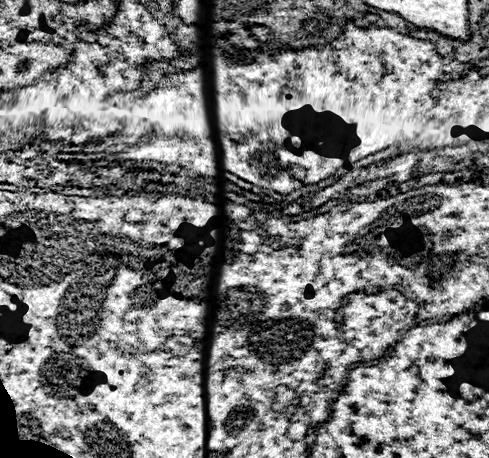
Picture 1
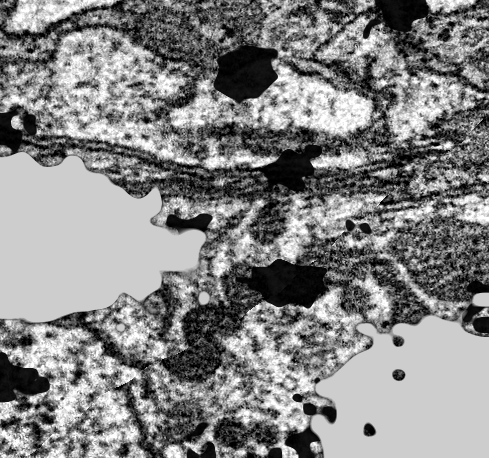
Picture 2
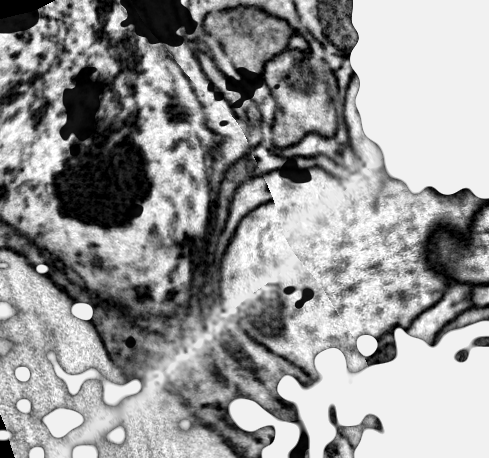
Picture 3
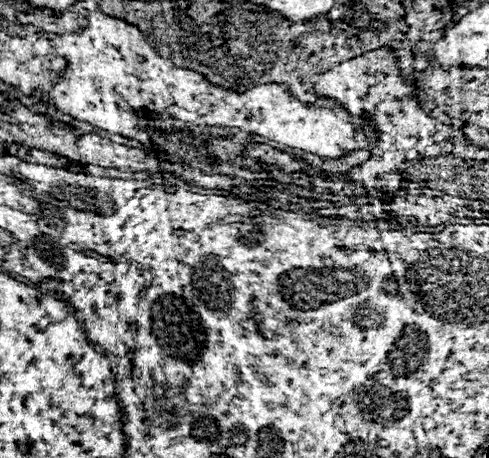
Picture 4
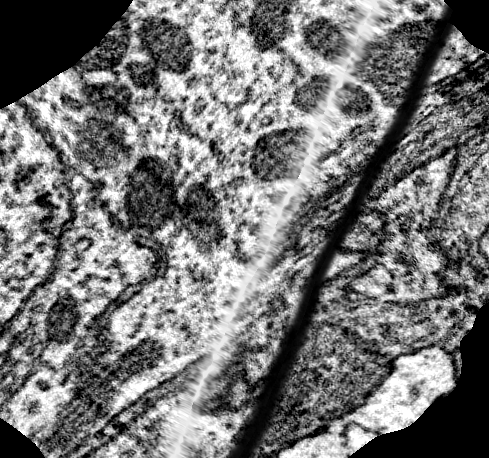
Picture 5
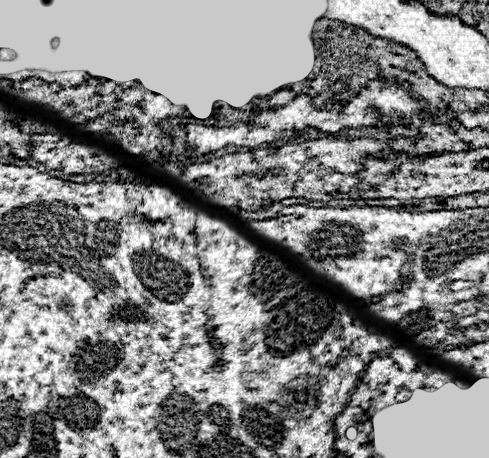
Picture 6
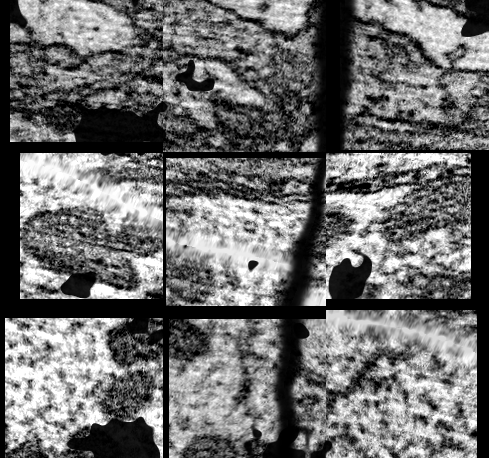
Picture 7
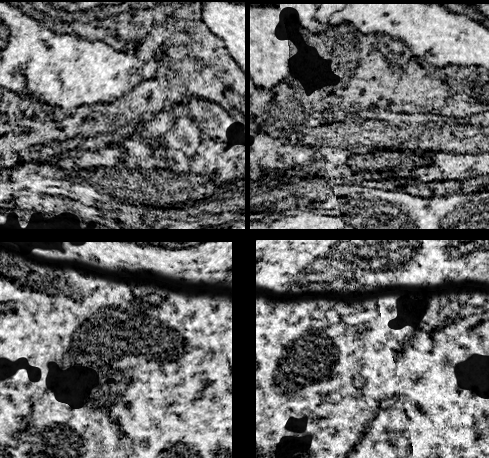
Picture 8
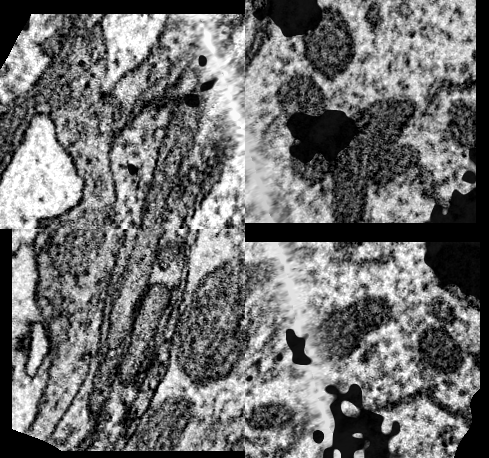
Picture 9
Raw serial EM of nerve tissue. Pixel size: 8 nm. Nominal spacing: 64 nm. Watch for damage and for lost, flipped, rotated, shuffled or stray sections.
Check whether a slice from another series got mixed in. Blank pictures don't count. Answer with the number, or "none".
3

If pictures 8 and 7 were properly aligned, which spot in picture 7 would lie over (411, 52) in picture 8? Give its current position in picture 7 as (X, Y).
(413, 58)

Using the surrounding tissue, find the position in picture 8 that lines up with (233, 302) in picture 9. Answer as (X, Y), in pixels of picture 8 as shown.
(349, 278)

